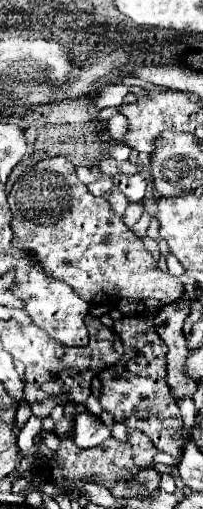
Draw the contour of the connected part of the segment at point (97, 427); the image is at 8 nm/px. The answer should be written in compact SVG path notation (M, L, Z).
M87 411L75 417L75 427L73 427L71 439L77 447L97 447L107 437L111 437L111 431L99 417L89 415Z

